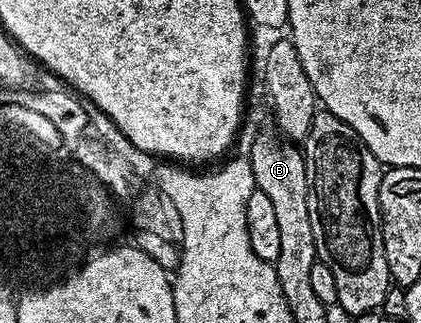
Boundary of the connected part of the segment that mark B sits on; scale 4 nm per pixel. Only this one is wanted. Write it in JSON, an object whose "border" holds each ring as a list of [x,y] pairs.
{"border":[[[276,133],[261,134],[249,146],[247,157],[255,176],[257,189],[271,200],[276,221],[279,223],[279,256],[276,260],[277,281],[287,292],[292,286],[304,287],[311,276],[311,268],[317,261],[315,236],[311,232],[311,216],[307,216],[307,176],[305,156],[296,145],[281,146],[282,139]]]}

